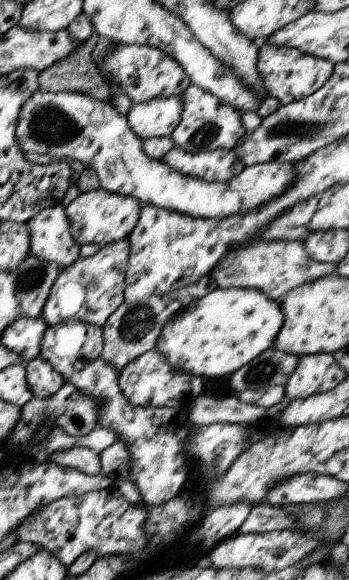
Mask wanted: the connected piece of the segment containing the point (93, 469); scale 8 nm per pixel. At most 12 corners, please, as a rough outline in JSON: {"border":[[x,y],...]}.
{"border":[[62,445],[50,462],[79,469],[101,473],[101,457],[93,449],[70,450]]}

